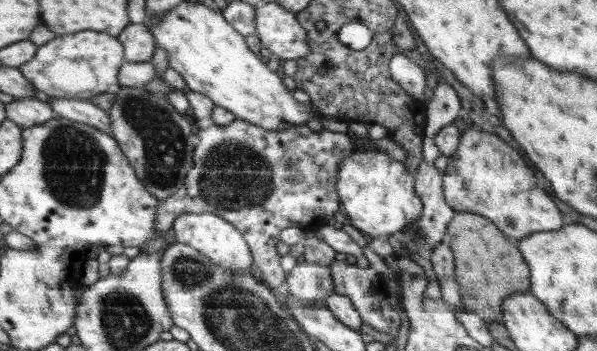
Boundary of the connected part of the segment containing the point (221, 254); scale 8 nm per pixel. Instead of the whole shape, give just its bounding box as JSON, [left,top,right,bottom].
[172,213,253,270]

